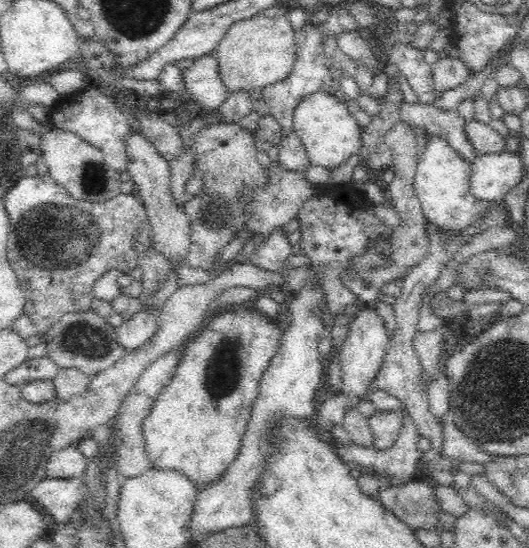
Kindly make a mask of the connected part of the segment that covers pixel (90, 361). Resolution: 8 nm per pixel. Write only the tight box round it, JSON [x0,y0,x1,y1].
[40,309,128,378]

